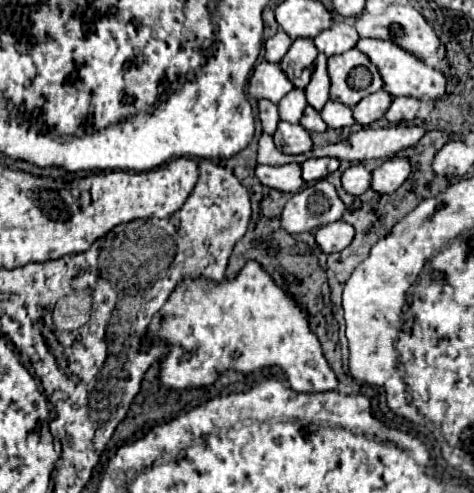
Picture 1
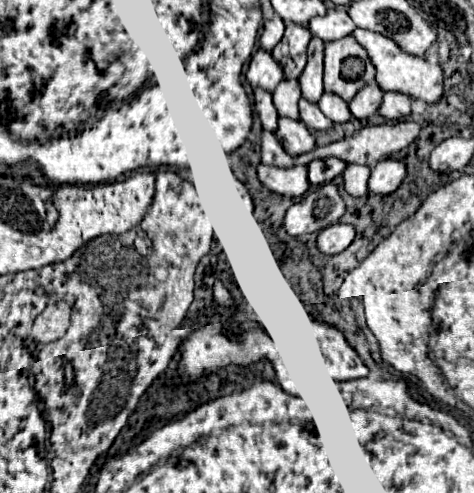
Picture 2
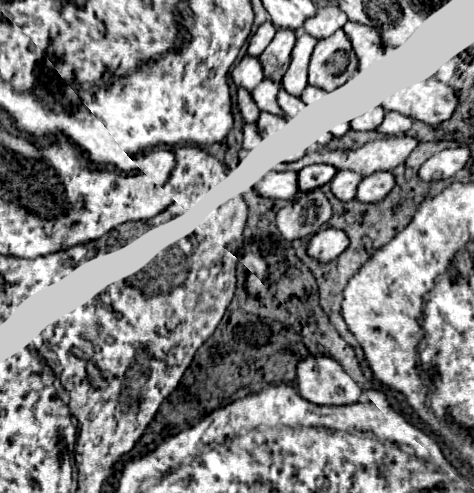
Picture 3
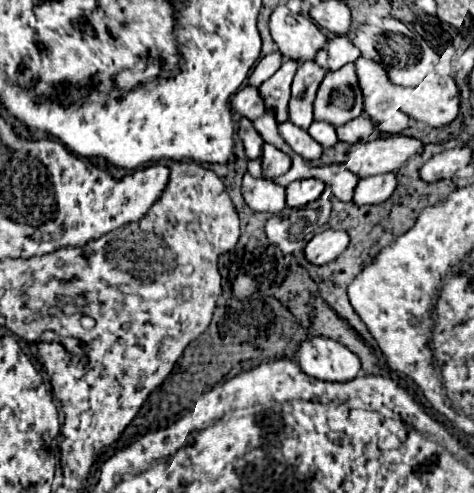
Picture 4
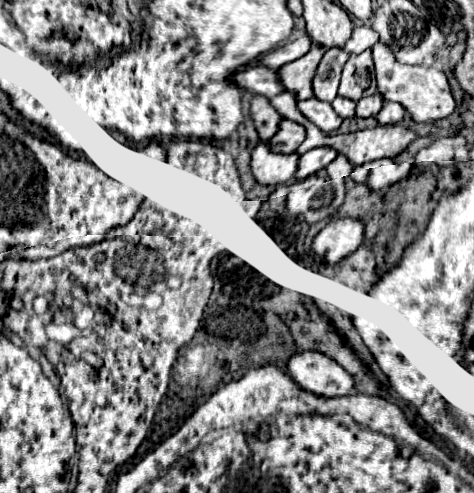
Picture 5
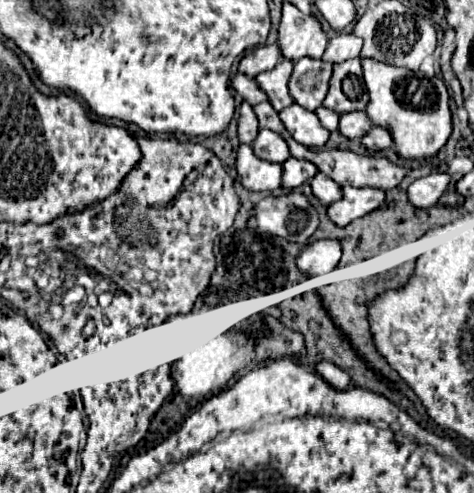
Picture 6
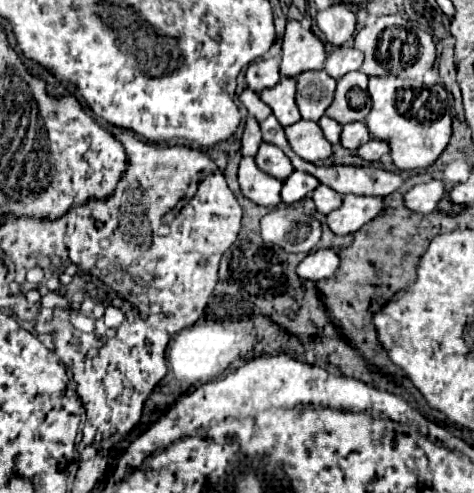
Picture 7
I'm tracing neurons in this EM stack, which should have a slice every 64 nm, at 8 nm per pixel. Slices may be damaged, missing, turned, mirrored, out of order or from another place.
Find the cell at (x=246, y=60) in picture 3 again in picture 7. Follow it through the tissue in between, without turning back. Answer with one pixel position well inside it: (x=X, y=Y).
(x=253, y=102)

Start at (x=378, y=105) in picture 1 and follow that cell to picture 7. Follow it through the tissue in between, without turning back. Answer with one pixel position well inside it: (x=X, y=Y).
(x=354, y=136)

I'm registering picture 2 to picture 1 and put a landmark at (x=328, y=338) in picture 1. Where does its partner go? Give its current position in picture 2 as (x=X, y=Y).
(x=349, y=327)

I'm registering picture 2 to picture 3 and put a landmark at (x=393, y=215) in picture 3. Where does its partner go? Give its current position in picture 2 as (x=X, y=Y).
(x=397, y=214)

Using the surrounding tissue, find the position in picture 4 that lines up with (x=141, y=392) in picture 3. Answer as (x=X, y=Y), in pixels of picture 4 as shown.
(x=122, y=384)

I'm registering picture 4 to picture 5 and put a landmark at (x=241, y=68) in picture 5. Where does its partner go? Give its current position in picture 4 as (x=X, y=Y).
(x=232, y=93)

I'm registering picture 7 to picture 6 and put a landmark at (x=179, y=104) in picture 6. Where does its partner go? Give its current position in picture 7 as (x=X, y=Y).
(x=185, y=117)

